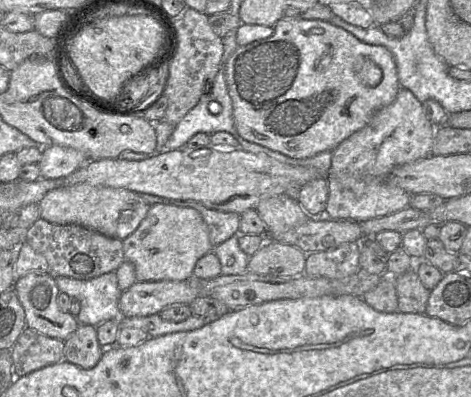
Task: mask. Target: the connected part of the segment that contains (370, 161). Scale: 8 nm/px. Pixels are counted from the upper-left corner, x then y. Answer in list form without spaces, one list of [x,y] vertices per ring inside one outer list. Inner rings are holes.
[[[400,87],[391,104],[377,111],[367,125],[332,151],[331,167],[326,176],[329,196],[325,217],[363,222],[410,206],[413,195],[389,183],[387,175],[396,166],[431,155],[436,129],[412,91]]]

